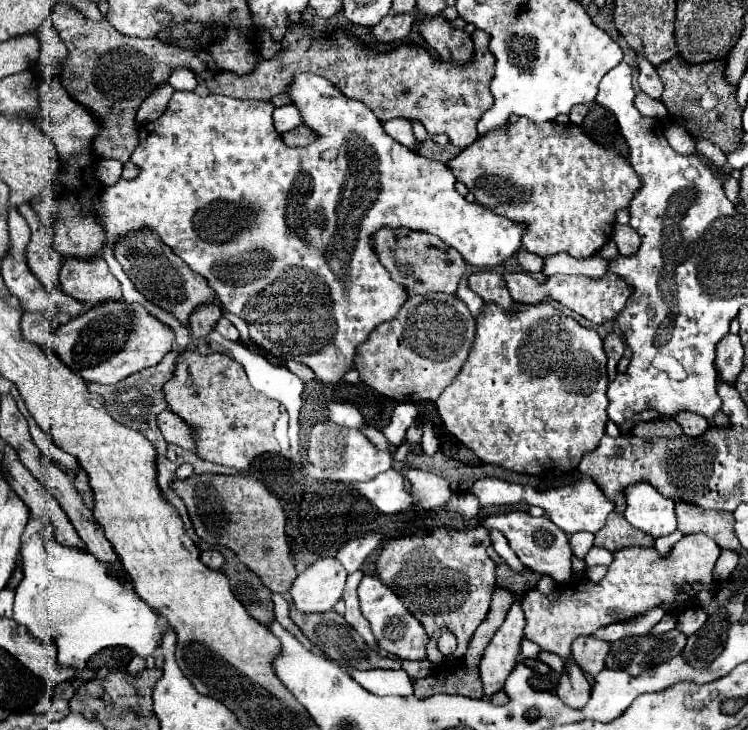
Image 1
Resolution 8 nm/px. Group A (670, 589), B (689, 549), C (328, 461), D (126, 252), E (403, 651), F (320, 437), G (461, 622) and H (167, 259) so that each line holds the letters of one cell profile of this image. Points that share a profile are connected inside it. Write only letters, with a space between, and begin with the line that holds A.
A B
C F
D H
E
G

